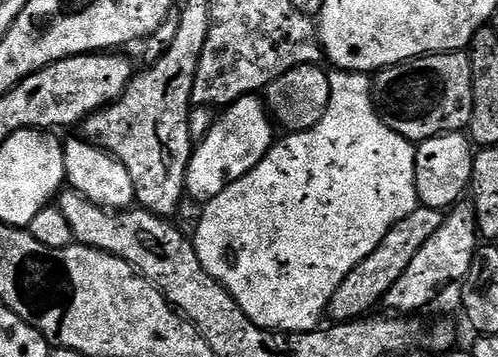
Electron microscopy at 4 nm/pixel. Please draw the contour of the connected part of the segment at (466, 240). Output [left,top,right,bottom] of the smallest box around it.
[382,201,481,317]

